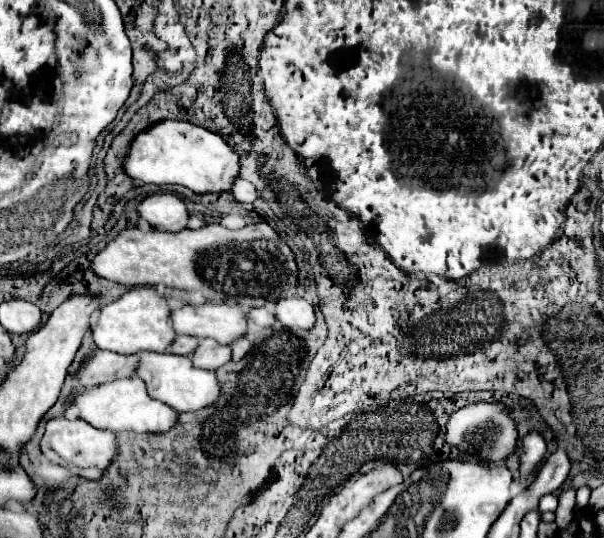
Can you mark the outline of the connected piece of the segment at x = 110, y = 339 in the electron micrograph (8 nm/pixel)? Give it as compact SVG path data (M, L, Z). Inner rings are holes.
M137 286L125 292L119 300L107 304L99 312L99 320L93 328L93 340L101 350L111 350L117 354L139 354L139 352L165 352L177 338L171 318L169 304L153 286ZM165 348L165 350L149 350Z

